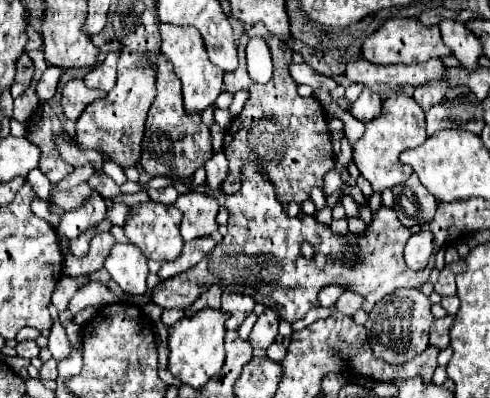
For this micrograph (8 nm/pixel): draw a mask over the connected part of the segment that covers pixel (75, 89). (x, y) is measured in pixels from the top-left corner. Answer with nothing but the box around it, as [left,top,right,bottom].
[61,78,105,120]

